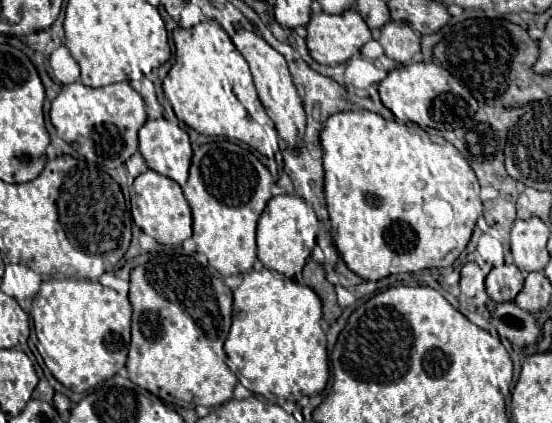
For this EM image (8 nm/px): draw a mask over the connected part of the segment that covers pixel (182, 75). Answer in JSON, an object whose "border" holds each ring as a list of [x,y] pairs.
{"border":[[[212,19],[190,29],[176,27],[176,61],[168,71],[162,89],[180,121],[202,135],[220,135],[238,139],[268,158],[278,151],[278,135],[272,119],[266,115],[248,69],[246,59],[234,47],[228,33]]]}

